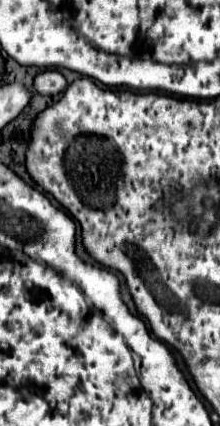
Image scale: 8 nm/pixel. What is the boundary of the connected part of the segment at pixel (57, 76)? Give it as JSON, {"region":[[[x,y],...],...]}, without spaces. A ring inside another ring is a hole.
{"region":[[[47,69],[37,73],[33,79],[33,91],[39,95],[57,95],[67,87],[65,77],[57,69]]]}

